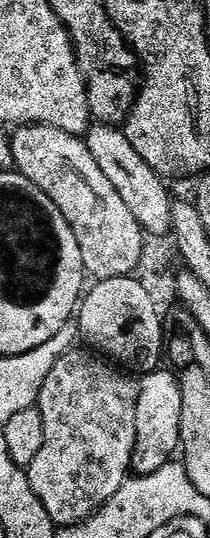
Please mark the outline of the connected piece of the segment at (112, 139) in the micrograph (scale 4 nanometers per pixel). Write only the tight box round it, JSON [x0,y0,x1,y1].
[85,124,173,236]

